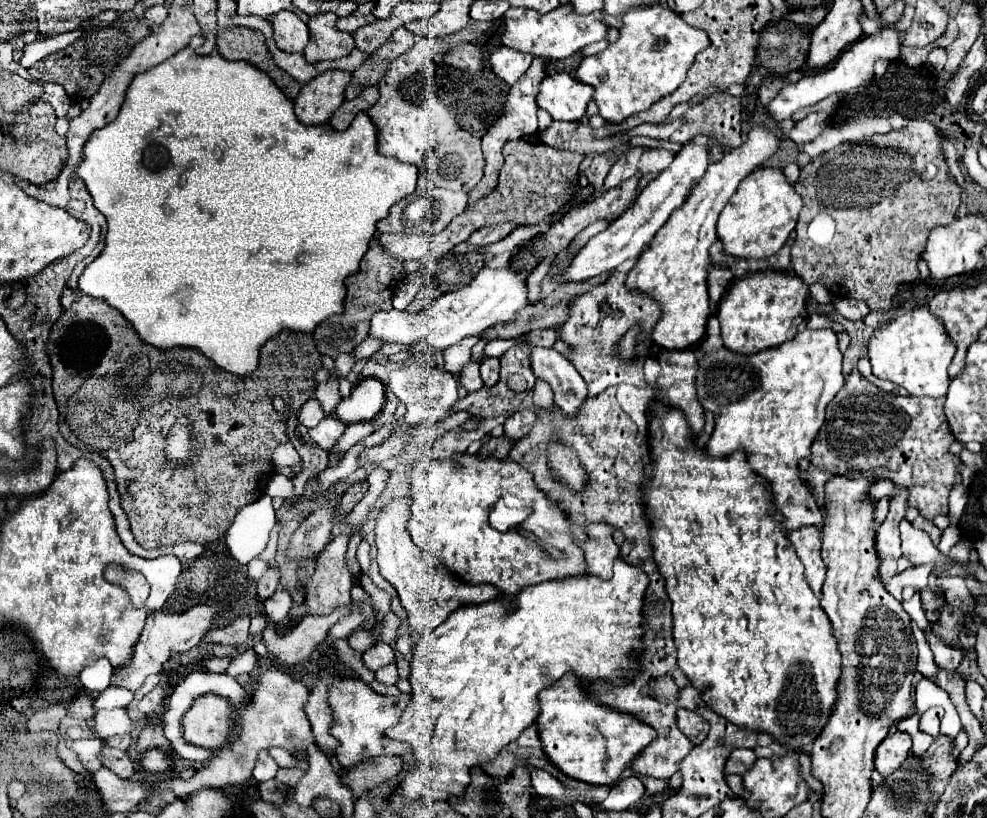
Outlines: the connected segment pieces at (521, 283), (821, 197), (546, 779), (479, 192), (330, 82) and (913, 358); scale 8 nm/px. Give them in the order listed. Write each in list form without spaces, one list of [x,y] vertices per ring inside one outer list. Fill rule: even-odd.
[[[526,254],[522,258],[522,266],[524,268],[520,268],[520,270],[514,268],[514,264],[506,266],[506,268],[496,268],[496,270],[482,268],[480,274],[468,286],[436,298],[428,310],[422,310],[418,314],[408,314],[408,312],[400,312],[400,310],[376,312],[372,316],[370,336],[386,340],[386,344],[408,344],[410,346],[414,342],[422,342],[428,348],[446,350],[448,346],[452,346],[468,336],[482,334],[484,330],[492,328],[494,324],[510,322],[520,308],[528,306],[526,278],[528,278],[530,270],[536,266],[536,262],[532,260],[530,254]]]
[[[918,118],[918,120],[908,120],[908,126],[902,128],[902,130],[892,130],[890,134],[884,134],[874,144],[840,144],[834,150],[824,152],[818,158],[810,160],[810,164],[802,166],[800,168],[800,178],[794,184],[794,190],[802,196],[804,206],[800,210],[800,218],[798,218],[798,224],[796,224],[796,240],[794,240],[794,246],[792,246],[792,270],[808,286],[814,284],[814,282],[822,282],[830,290],[830,294],[834,298],[858,298],[858,300],[864,300],[872,312],[876,312],[876,310],[882,310],[882,312],[890,310],[892,296],[896,294],[898,284],[900,282],[912,282],[912,280],[918,278],[920,272],[918,272],[916,266],[918,266],[918,258],[922,254],[922,248],[926,244],[926,236],[930,234],[930,230],[936,228],[936,226],[946,226],[946,224],[954,222],[956,210],[960,206],[960,188],[948,176],[948,168],[946,168],[946,162],[944,162],[944,156],[942,156],[942,150],[940,150],[942,142],[944,142],[944,138],[938,134],[938,130],[928,120]],[[930,162],[936,166],[938,172],[936,172],[934,178],[924,180],[922,178],[922,170]]]
[[[530,768],[531,784],[541,796],[564,799],[566,788],[551,774],[537,768]]]
[[[542,58],[534,60],[532,66],[530,66],[530,70],[526,70],[524,76],[520,76],[520,80],[510,86],[508,96],[506,96],[506,102],[504,102],[504,112],[502,112],[502,116],[500,116],[500,118],[494,122],[494,126],[484,134],[484,138],[482,138],[482,152],[484,152],[484,160],[486,160],[486,164],[484,164],[484,176],[482,176],[482,180],[478,182],[478,186],[474,188],[474,192],[470,194],[470,200],[468,200],[466,210],[472,208],[478,200],[482,200],[484,196],[488,196],[488,194],[496,188],[496,184],[498,184],[498,172],[502,170],[502,164],[504,164],[502,146],[504,146],[508,140],[522,138],[522,136],[526,136],[526,134],[534,134],[534,132],[536,132],[536,128],[538,128],[538,118],[536,118],[538,108],[534,106],[534,96],[538,94],[538,92],[536,92],[536,90],[538,90],[538,82],[542,82],[544,76],[546,76],[546,72],[544,72],[546,66],[544,66],[544,64],[546,64],[546,60],[542,60]]]
[[[328,70],[310,80],[294,102],[296,116],[302,124],[324,124],[334,110],[344,102],[344,90],[350,82],[350,72]]]
[[[914,308],[908,314],[896,316],[874,330],[868,340],[868,360],[872,374],[882,380],[890,380],[904,388],[910,396],[940,398],[948,392],[948,366],[954,356],[954,344],[946,336],[940,320],[928,308]]]

